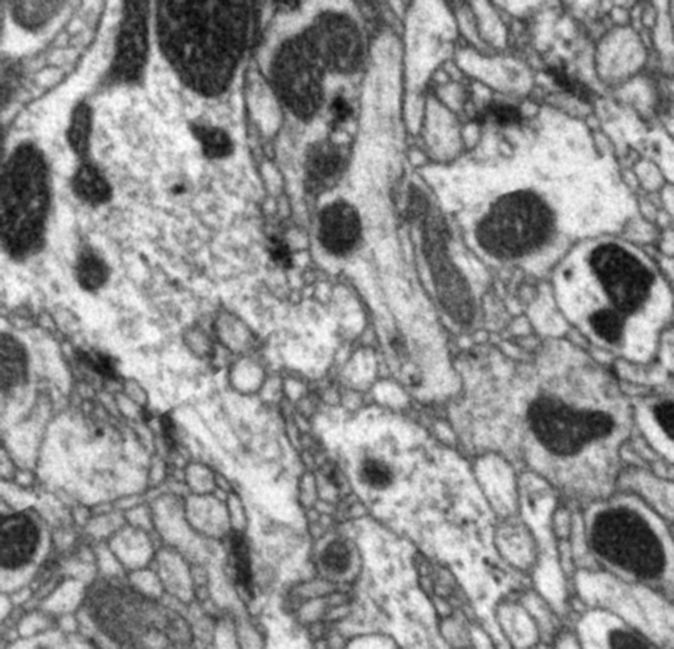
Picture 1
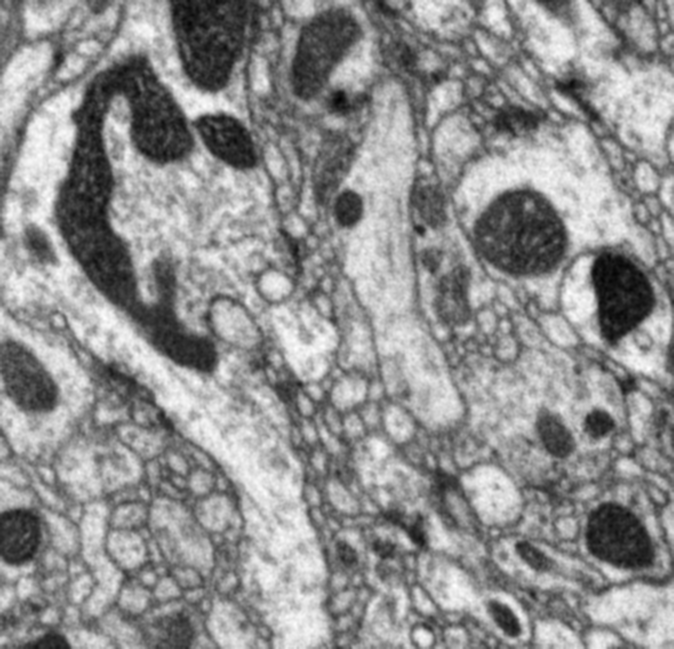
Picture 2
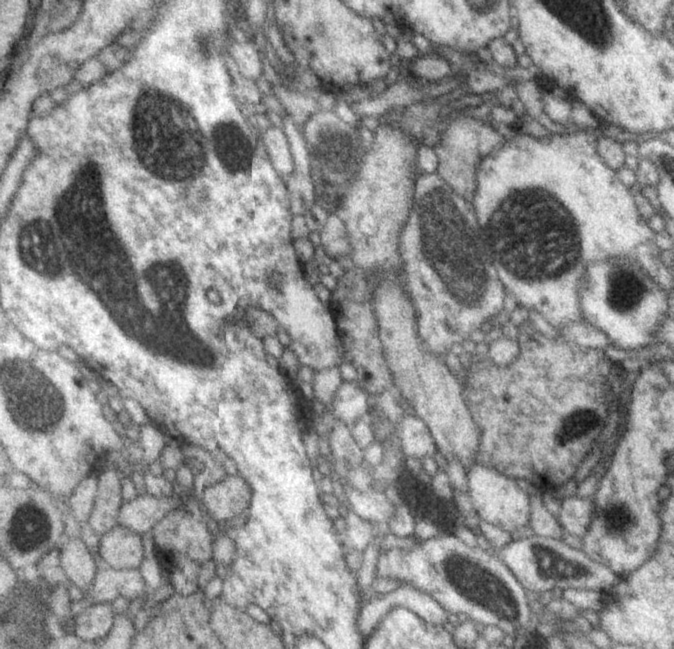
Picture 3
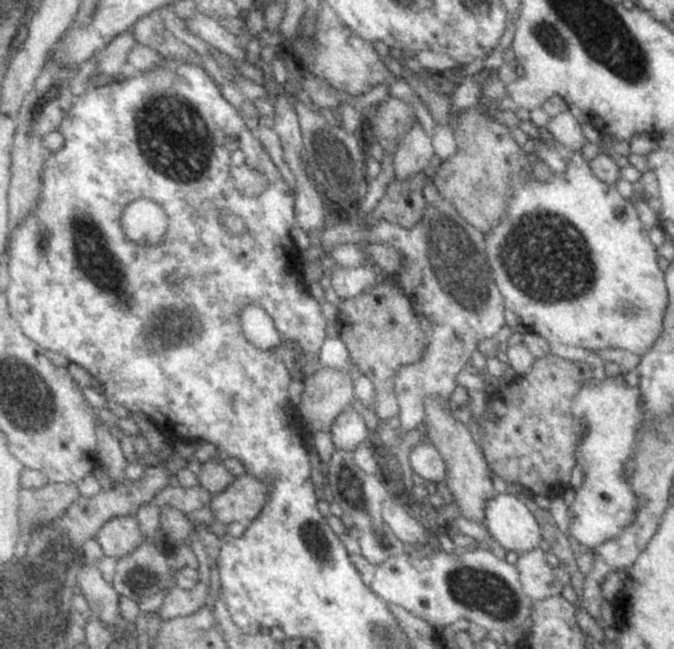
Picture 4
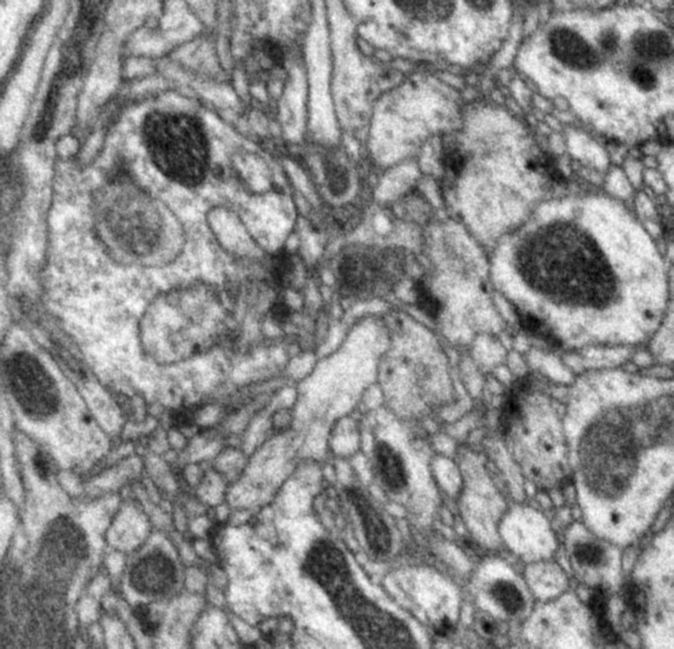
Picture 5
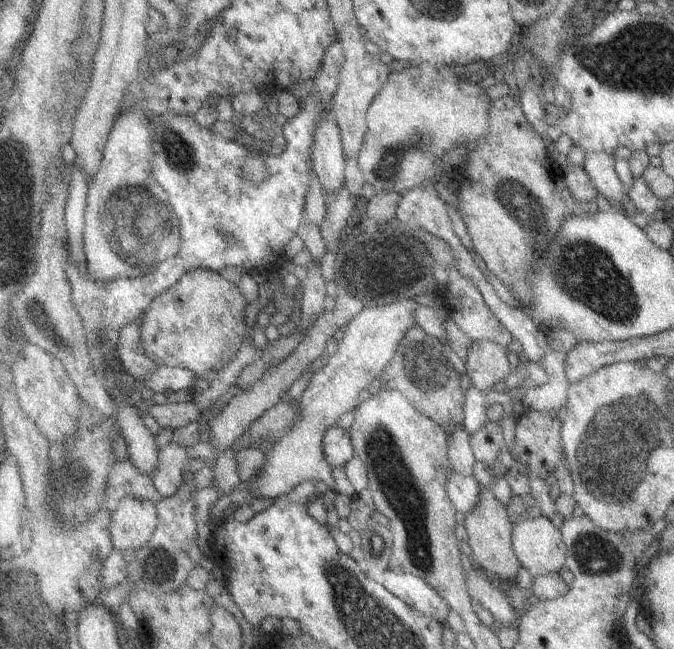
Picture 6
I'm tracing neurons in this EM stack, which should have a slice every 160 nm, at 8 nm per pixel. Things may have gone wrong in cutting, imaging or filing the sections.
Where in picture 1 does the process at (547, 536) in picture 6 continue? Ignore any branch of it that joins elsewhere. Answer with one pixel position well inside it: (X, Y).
(498, 477)

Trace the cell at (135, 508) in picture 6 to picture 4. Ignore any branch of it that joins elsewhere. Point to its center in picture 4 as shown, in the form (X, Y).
(121, 536)

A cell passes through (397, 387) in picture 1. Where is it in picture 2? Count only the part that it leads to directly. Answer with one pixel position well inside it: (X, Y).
(399, 425)

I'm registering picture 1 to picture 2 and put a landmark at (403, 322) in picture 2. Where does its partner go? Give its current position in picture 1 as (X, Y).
(409, 318)

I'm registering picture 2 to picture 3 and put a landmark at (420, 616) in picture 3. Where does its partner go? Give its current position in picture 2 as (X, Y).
(419, 623)

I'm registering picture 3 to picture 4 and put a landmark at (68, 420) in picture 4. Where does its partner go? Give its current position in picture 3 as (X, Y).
(74, 422)

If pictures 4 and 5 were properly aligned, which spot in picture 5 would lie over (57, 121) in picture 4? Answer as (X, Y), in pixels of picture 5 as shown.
(58, 119)

